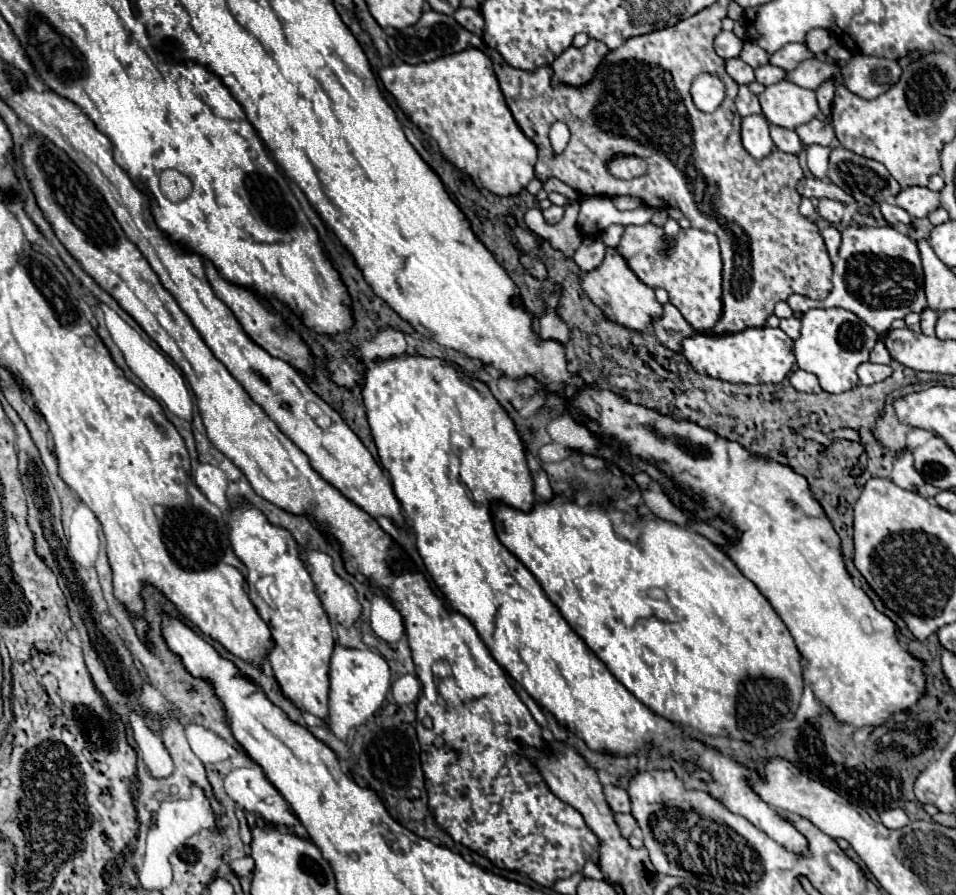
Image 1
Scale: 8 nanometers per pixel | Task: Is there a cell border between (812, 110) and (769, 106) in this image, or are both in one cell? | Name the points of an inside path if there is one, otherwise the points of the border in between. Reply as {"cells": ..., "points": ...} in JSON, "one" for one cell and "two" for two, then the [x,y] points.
{"cells":"one","points":[[788,119]]}

